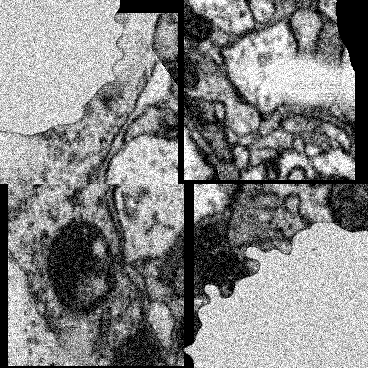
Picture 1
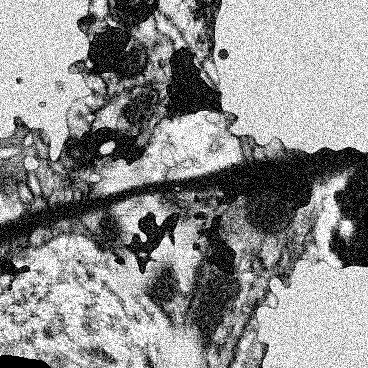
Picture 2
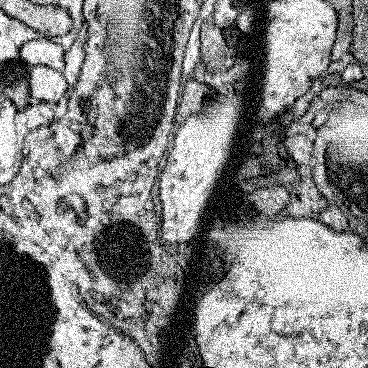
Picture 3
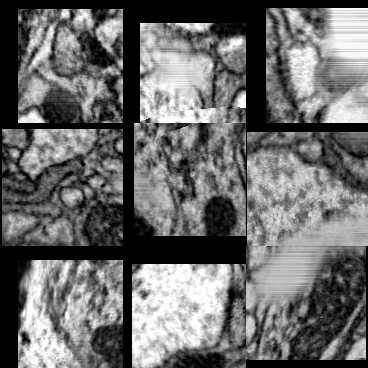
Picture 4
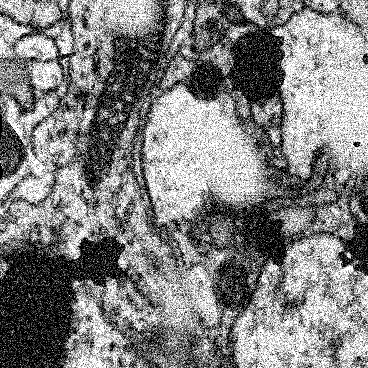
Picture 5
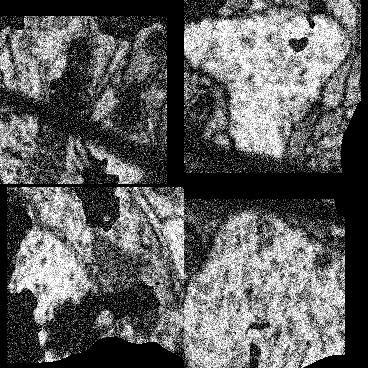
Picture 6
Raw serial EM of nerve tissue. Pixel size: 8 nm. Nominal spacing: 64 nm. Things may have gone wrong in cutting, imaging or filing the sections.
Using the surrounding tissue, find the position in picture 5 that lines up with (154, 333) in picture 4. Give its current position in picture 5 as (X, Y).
(191, 177)

